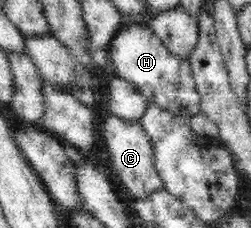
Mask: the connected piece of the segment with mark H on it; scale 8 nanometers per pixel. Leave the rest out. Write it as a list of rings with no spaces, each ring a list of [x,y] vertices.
[[[132,23],[121,27],[110,38],[100,58],[103,61],[110,60],[115,76],[132,84],[134,92],[148,102],[185,118],[199,112],[200,95],[195,87],[190,63],[187,59],[168,53],[168,49],[143,24]]]

